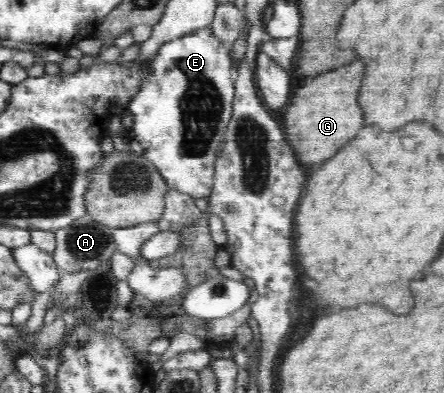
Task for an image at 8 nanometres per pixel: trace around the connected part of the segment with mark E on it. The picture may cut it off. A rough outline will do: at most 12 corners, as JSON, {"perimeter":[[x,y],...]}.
{"perimeter":[[165,42],[126,131],[170,189],[208,199],[233,115],[231,46]]}

